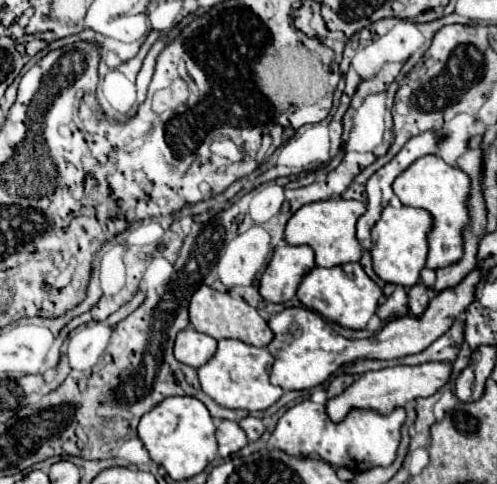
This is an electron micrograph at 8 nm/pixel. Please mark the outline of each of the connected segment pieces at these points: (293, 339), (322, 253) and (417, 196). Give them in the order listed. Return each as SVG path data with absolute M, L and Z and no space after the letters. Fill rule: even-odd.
M473 269L461 283L437 293L423 317L415 319L411 315L391 319L385 323L381 331L377 331L369 339L345 339L343 335L335 333L319 313L305 309L305 307L291 307L285 309L269 319L269 327L275 333L275 339L269 343L269 353L275 357L271 369L271 383L281 387L283 391L303 391L321 385L327 381L341 365L353 363L357 359L399 359L405 355L413 355L429 347L435 339L439 339L455 319L463 315L463 311L475 299L475 287L481 279L481 271Z
M327 199L303 205L285 227L285 241L289 245L309 245L315 251L319 267L335 267L361 259L361 243L355 235L355 223L365 213L365 203L347 199Z
M425 155L417 159L409 169L405 169L393 183L393 191L403 205L423 207L435 219L435 229L429 235L429 259L427 267L437 271L449 267L463 257L463 231L469 225L469 195L471 195L471 179L459 167L447 165L437 155Z

